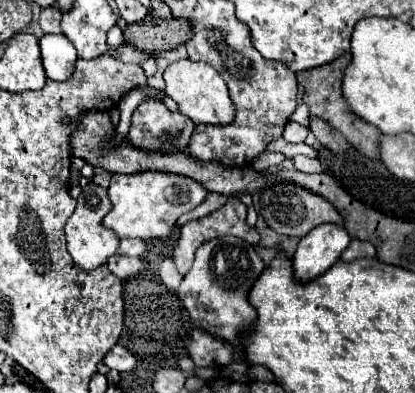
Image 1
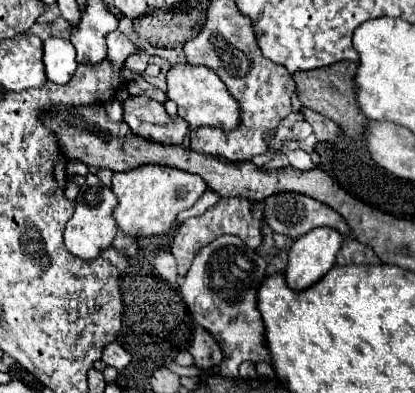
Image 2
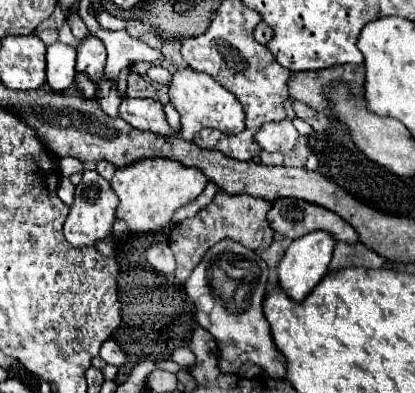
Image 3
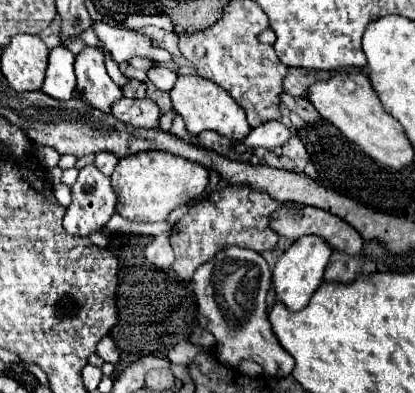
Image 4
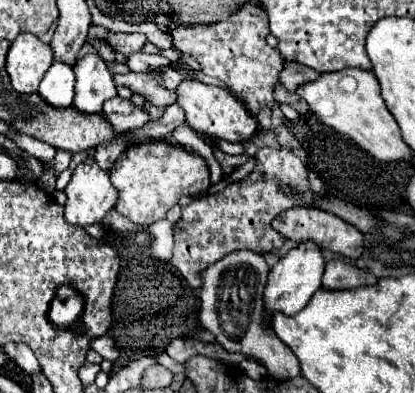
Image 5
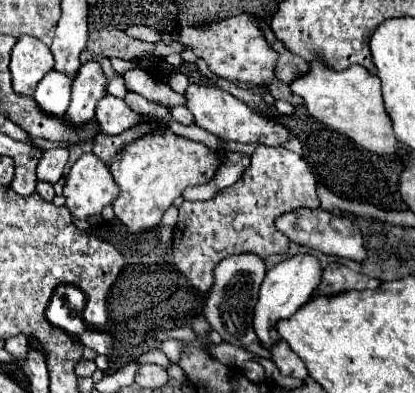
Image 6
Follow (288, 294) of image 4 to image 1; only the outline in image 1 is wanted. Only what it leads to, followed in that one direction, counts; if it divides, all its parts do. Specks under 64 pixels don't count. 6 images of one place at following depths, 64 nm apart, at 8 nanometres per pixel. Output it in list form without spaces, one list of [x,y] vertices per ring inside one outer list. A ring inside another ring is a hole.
[[[320,224],[304,236],[294,252],[296,280],[308,282],[324,274],[352,242],[350,234],[336,224]]]

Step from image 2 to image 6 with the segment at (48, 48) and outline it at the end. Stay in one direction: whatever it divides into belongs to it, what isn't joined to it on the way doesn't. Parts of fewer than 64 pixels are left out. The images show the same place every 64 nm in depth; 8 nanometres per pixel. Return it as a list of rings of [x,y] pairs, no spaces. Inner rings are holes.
[[[52,70],[40,80],[34,100],[44,112],[62,116],[70,104],[70,88],[72,88],[70,76],[66,76],[64,72]]]

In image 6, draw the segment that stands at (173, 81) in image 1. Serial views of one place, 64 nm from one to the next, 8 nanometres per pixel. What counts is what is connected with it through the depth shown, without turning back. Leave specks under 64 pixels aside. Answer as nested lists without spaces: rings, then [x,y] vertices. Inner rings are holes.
[[[188,84],[184,98],[186,98],[186,108],[194,116],[194,124],[216,134],[218,138],[222,138],[226,142],[232,140],[232,142],[250,144],[250,142],[262,140],[262,144],[266,144],[266,146],[280,146],[288,138],[288,130],[284,126],[274,124],[272,120],[254,114],[244,102],[240,102],[230,92],[224,92],[222,88],[204,86],[204,84]]]

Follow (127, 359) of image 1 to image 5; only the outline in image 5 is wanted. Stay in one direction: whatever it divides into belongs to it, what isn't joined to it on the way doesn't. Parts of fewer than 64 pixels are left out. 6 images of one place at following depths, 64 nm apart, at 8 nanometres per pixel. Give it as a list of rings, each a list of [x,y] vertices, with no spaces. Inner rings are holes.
[[[100,336],[92,342],[92,350],[96,350],[104,360],[114,362],[118,358],[118,350],[114,346],[114,340],[110,336]]]

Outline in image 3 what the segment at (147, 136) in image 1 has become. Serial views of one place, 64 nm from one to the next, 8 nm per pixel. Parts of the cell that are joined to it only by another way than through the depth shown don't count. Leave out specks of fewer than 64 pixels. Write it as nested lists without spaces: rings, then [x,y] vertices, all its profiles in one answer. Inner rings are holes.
[[[124,98],[120,104],[120,118],[142,132],[154,132],[164,138],[178,136],[164,114],[164,106],[152,98]]]

